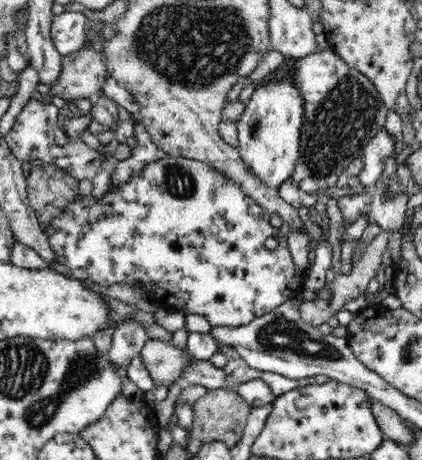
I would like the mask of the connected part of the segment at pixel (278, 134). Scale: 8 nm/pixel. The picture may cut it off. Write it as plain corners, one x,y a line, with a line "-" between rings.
279,72
264,76
256,84
240,121
235,122
243,162
262,182
275,189
294,172
301,152
299,140
305,118
304,97
298,83
290,74
278,76

